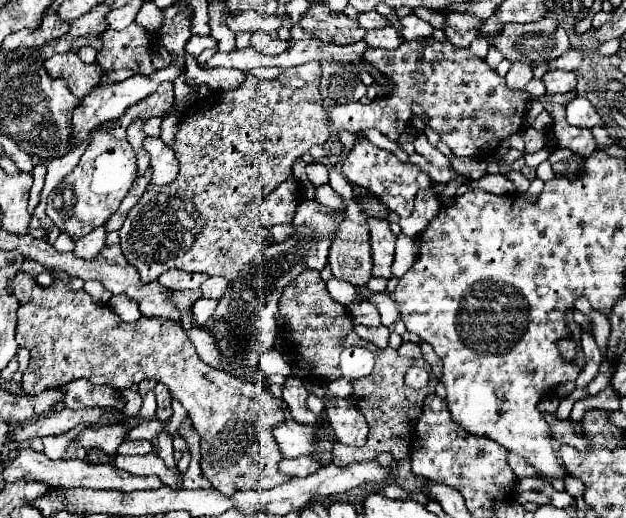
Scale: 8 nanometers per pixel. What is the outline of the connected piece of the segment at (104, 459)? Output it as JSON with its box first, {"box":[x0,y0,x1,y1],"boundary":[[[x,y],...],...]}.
{"box":[86,449,116,465],"boundary":[[[90,449],[88,457],[86,457],[86,461],[92,463],[92,465],[108,465],[108,463],[114,465],[114,459],[116,459],[116,453],[114,455],[106,455],[102,449]]]}

